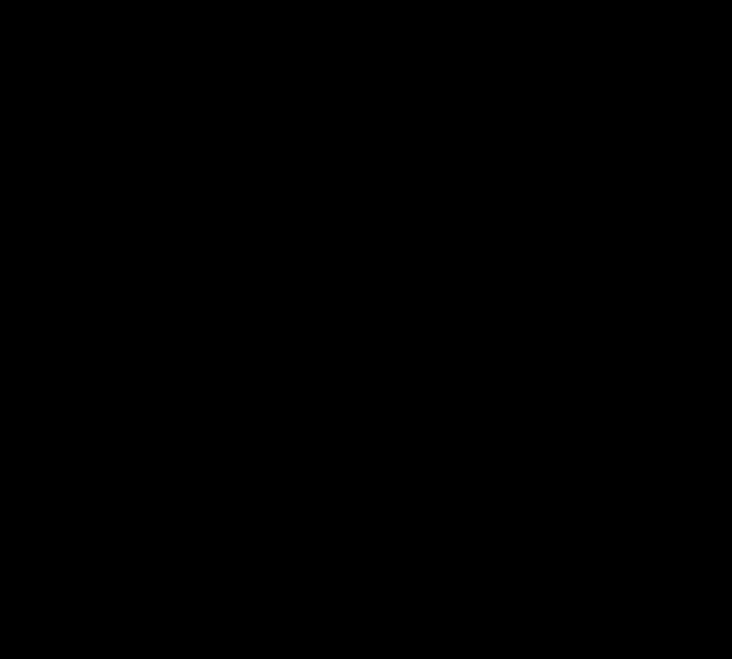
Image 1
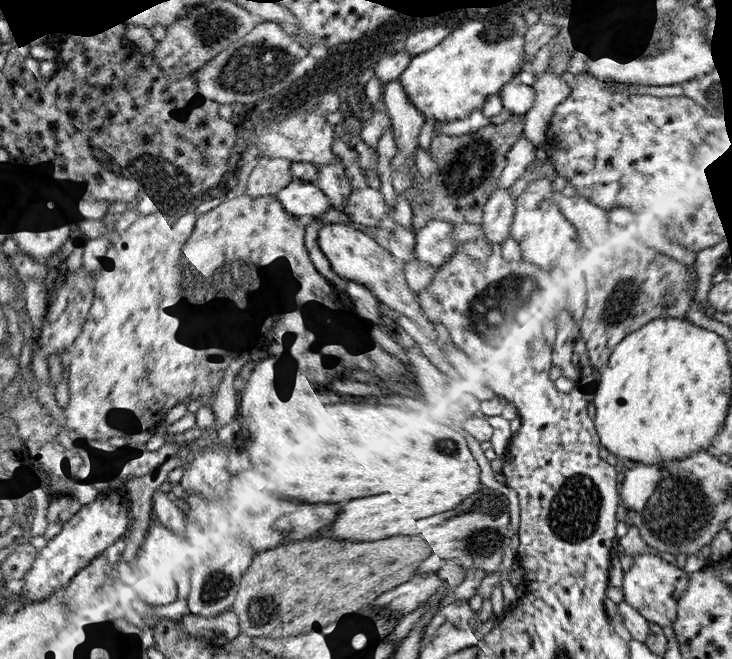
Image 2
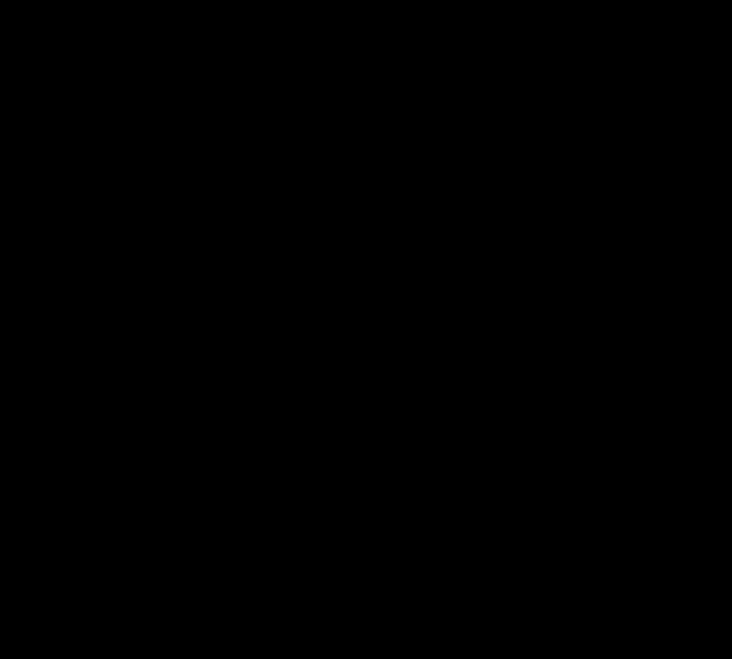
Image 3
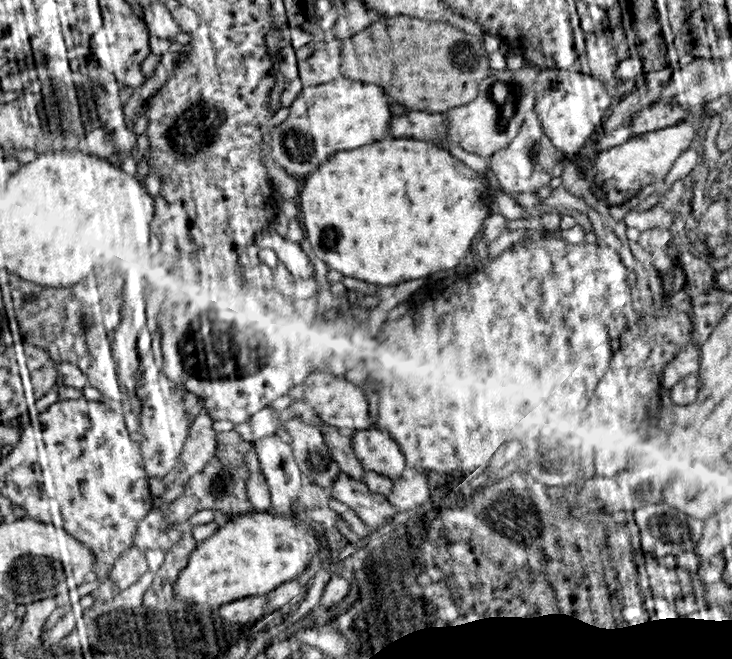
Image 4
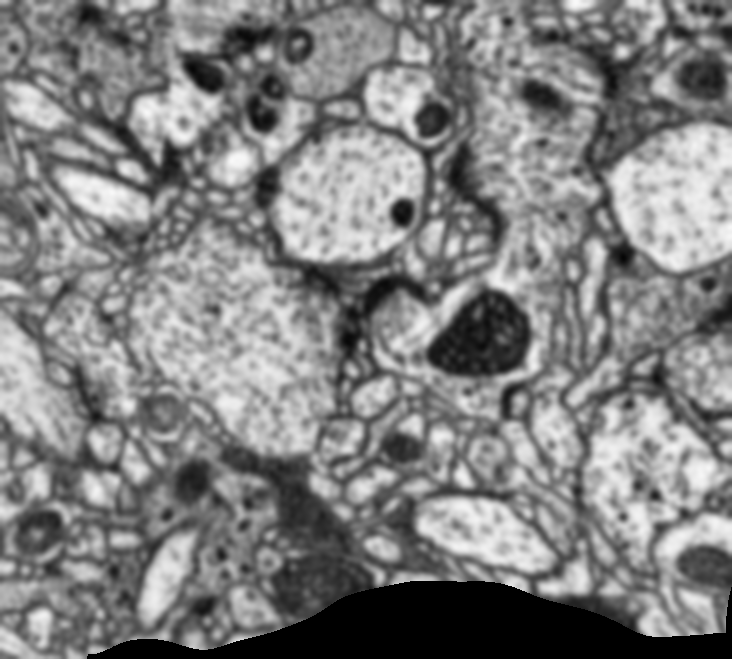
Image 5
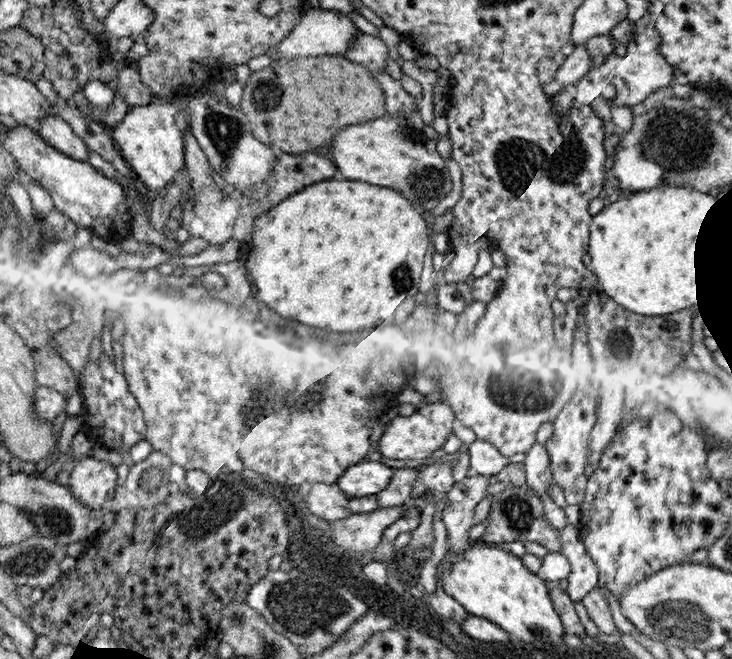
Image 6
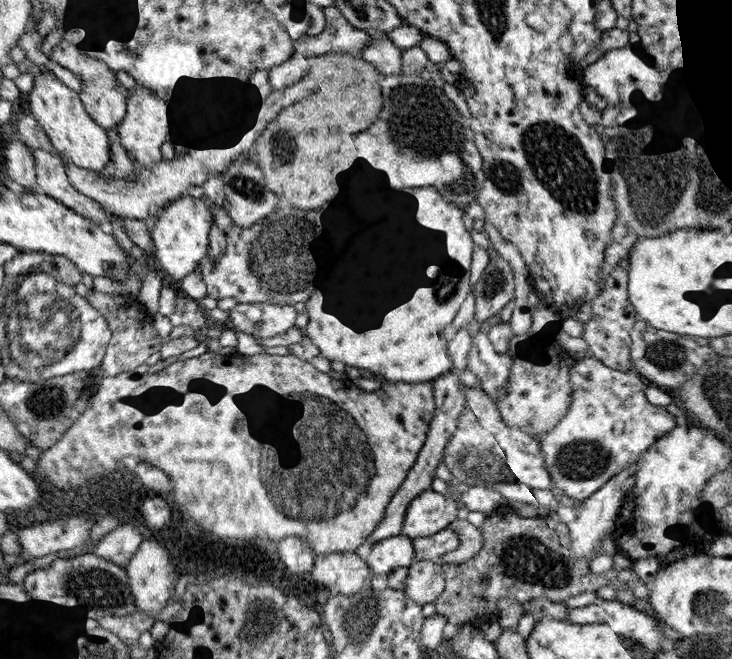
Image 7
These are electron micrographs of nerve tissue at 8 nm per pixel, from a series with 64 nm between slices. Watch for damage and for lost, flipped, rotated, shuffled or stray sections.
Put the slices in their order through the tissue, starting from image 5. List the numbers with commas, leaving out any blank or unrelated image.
5, 4, 6, 2, 7

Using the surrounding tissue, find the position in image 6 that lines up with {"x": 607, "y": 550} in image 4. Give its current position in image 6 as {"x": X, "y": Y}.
{"x": 92, "y": 583}

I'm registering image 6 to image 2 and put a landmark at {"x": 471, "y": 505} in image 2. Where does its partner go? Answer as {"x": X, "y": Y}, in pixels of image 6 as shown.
{"x": 407, "y": 187}

